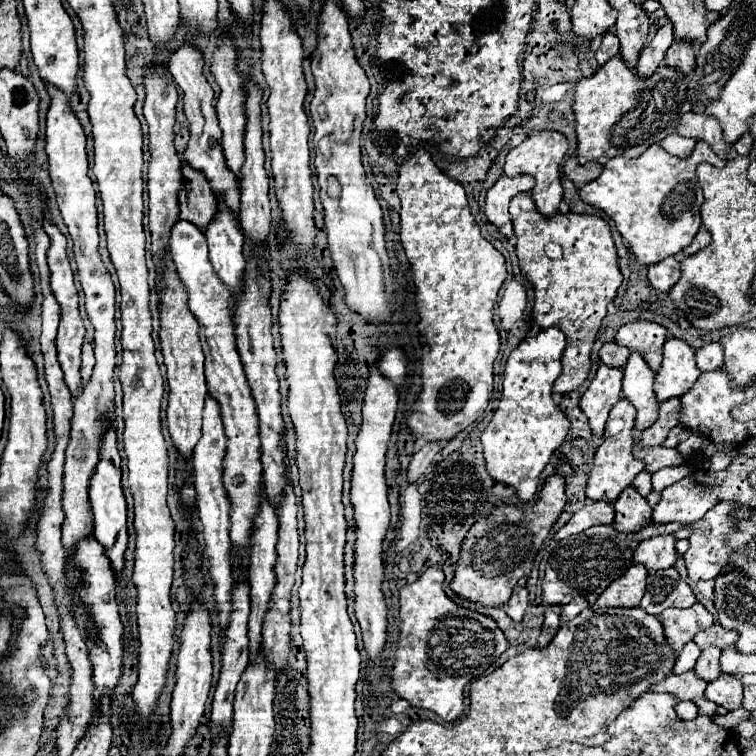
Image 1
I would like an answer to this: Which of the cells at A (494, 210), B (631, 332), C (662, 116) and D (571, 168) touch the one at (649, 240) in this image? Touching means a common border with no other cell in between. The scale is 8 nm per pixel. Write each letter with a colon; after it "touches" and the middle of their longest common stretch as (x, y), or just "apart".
A: apart
B: apart
C: touches (632, 157)
D: touches (595, 178)

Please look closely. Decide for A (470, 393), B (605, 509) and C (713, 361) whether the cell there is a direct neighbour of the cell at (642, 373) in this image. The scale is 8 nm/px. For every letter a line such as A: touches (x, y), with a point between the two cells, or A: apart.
A: apart
B: apart
C: apart

